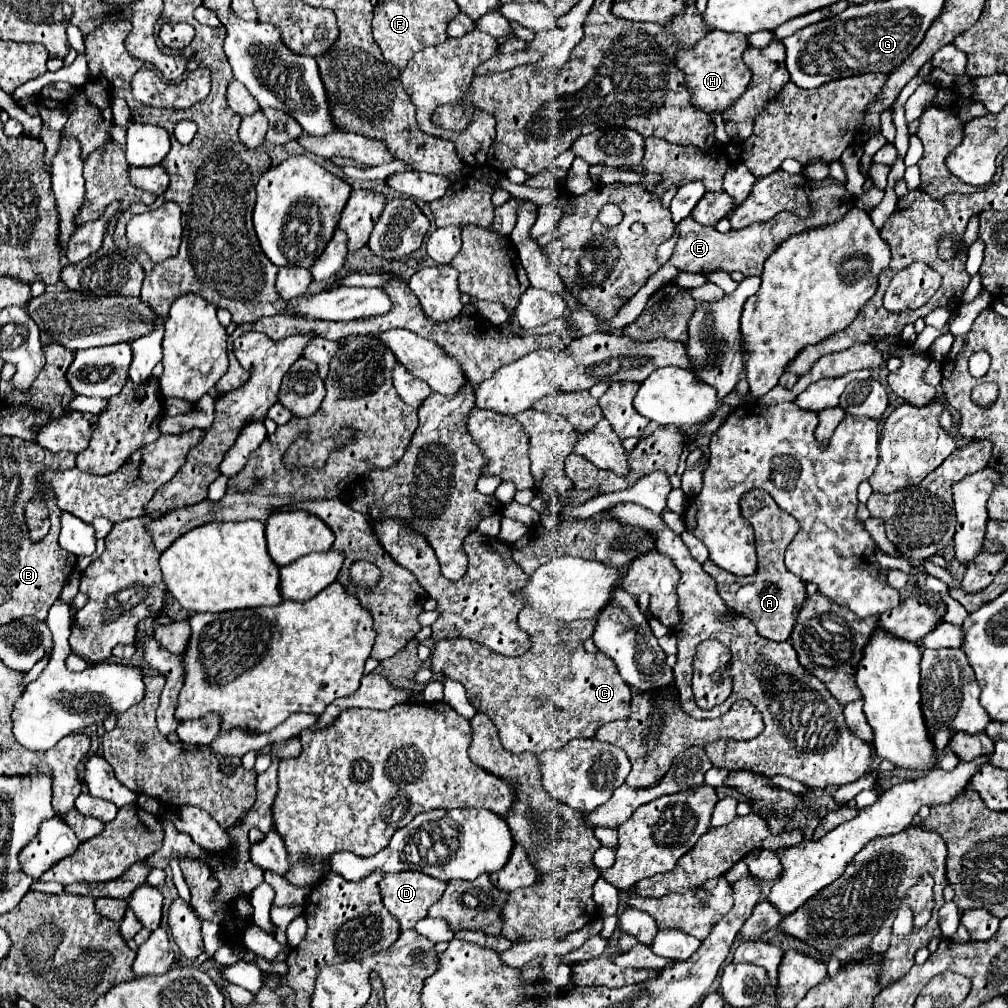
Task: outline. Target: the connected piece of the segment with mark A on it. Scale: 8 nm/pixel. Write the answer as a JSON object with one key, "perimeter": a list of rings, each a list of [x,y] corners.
{"perimeter":[[[751,491],[741,499],[741,513],[753,525],[757,541],[757,571],[749,577],[735,577],[729,571],[723,571],[711,561],[703,563],[703,569],[715,579],[719,595],[723,601],[737,613],[747,615],[755,625],[759,635],[771,641],[787,641],[791,627],[795,623],[795,611],[803,605],[805,583],[787,571],[783,563],[783,551],[797,531],[797,523],[791,515],[781,511],[765,491]]]}

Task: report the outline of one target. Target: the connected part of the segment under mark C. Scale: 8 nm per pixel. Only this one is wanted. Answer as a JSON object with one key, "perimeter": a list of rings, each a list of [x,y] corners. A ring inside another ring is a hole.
{"perimeter":[[[523,607],[521,629],[531,639],[531,649],[525,655],[505,657],[481,643],[475,643],[463,637],[441,639],[435,643],[435,649],[431,653],[431,669],[433,673],[443,673],[445,677],[451,677],[465,685],[467,699],[477,711],[489,715],[507,751],[513,751],[513,753],[521,753],[521,751],[539,753],[547,749],[555,751],[563,747],[569,739],[593,737],[595,731],[609,721],[625,721],[631,717],[631,687],[621,679],[615,663],[605,653],[591,655],[583,647],[583,643],[591,637],[593,625],[595,625],[593,619],[563,623],[555,617],[539,615],[537,611],[531,611],[531,607]],[[541,695],[549,699],[549,703],[543,707],[537,703]]]}

